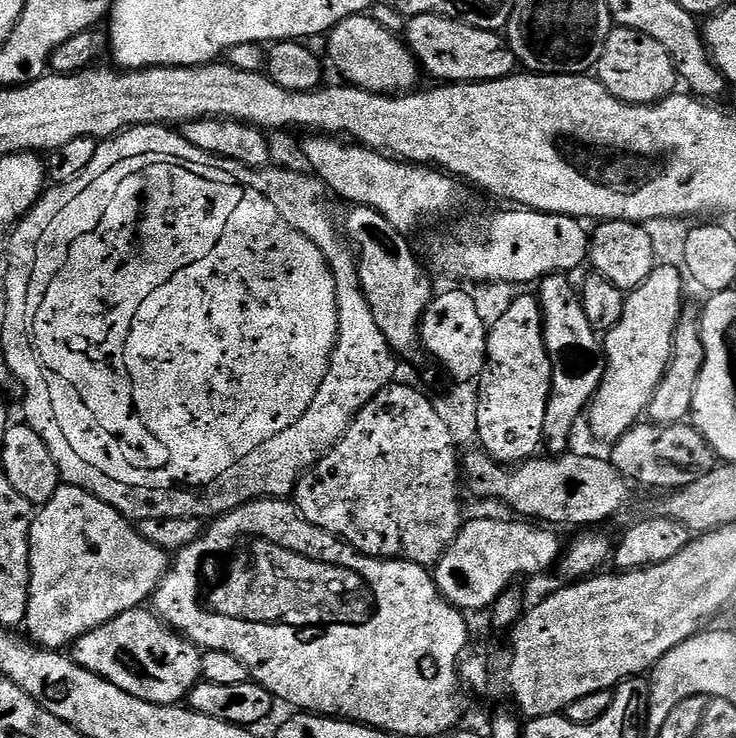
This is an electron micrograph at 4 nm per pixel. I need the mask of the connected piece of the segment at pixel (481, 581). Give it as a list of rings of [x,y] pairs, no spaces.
[[[469,519],[461,523],[456,536],[449,541],[448,547],[440,553],[434,564],[436,589],[448,603],[461,610],[484,608],[488,603],[489,607],[515,576],[528,576],[551,564],[553,567],[562,552],[562,540],[560,544],[559,538],[552,533],[555,531],[548,526],[537,526],[532,522],[515,519]]]

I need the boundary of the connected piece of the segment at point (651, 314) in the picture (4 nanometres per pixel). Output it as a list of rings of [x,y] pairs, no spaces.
[[[660,262],[627,293],[621,320],[606,332],[602,340],[600,385],[586,409],[586,421],[594,435],[618,438],[637,423],[638,409],[641,411],[651,397],[651,390],[672,357],[672,335],[682,318],[683,279],[681,269]]]

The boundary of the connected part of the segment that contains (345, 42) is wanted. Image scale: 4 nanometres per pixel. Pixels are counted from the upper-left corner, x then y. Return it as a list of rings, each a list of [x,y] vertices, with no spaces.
[[[357,14],[355,16],[348,16],[343,22],[337,24],[335,28],[332,29],[331,32],[327,33],[328,38],[328,51],[326,53],[327,59],[332,59],[332,64],[337,68],[338,71],[341,72],[342,75],[345,76],[347,83],[349,85],[358,87],[358,88],[367,88],[369,91],[383,91],[383,92],[396,92],[399,90],[412,90],[417,87],[416,79],[419,76],[422,76],[421,69],[418,67],[416,63],[416,57],[413,56],[412,51],[407,46],[407,43],[397,33],[391,32],[390,30],[386,30],[382,26],[378,26],[378,22],[374,22],[371,18],[371,15],[368,14]]]

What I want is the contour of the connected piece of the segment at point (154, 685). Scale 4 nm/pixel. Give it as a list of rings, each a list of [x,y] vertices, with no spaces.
[[[144,606],[131,608],[129,612],[120,612],[113,620],[89,629],[83,636],[77,637],[71,645],[70,655],[78,666],[88,668],[96,676],[101,676],[106,682],[118,686],[118,690],[126,690],[126,694],[142,698],[151,704],[175,705],[183,701],[186,689],[197,683],[200,676],[201,653],[196,645],[169,628],[155,611]]]

